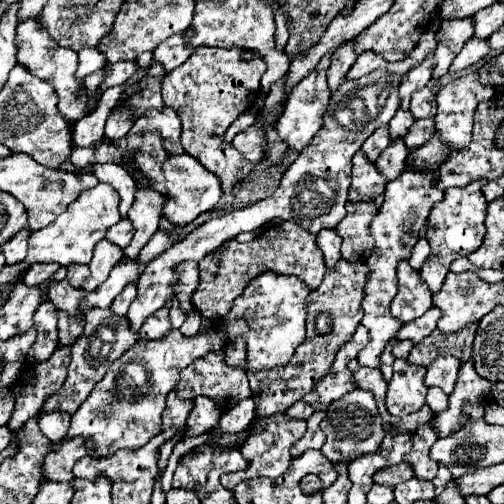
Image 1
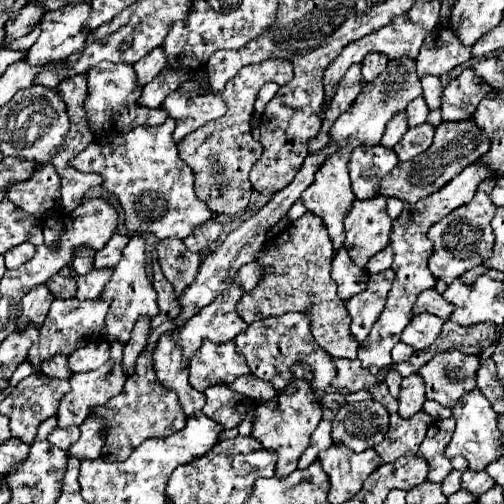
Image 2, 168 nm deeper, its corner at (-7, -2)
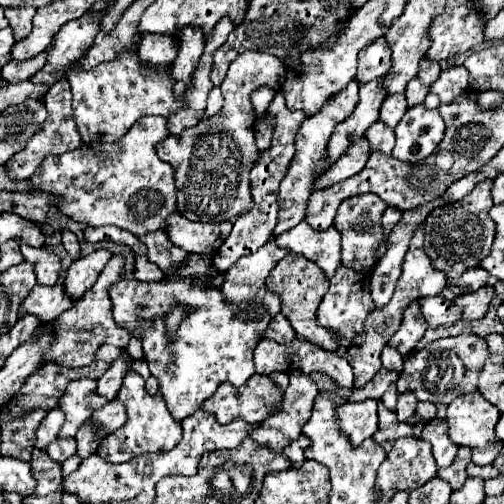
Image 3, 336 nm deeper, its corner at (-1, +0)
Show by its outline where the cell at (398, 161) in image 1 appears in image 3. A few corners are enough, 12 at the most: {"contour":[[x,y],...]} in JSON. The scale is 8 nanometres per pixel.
{"contour":[[409,107],[395,127],[393,157],[421,161],[445,133],[439,109]]}

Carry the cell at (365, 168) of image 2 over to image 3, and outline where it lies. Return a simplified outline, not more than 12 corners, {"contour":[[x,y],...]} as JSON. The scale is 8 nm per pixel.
{"contour":[[375,121],[367,133],[371,151],[391,153],[395,131]]}

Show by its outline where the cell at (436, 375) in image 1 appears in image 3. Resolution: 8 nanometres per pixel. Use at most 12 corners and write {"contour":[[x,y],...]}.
{"contour":[[473,333],[405,357],[397,393],[449,405],[479,389],[491,351]]}

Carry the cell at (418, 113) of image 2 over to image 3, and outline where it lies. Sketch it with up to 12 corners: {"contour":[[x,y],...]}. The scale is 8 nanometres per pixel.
{"contour":[[417,77],[409,81],[405,97],[409,107],[423,103],[429,87]]}

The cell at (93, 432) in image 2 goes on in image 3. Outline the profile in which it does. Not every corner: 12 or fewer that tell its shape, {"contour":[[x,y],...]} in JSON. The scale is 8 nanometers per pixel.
{"contour":[[109,401],[91,417],[113,433],[127,421],[127,411],[119,401]]}

